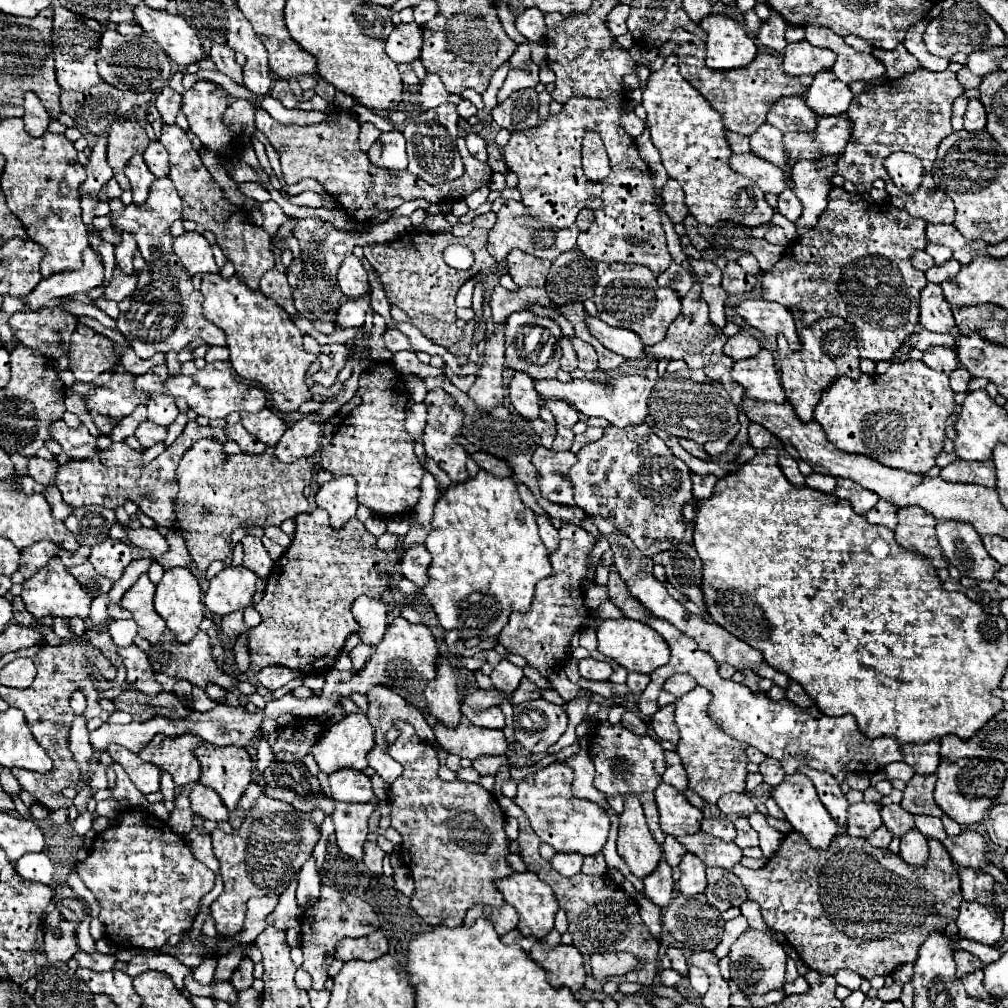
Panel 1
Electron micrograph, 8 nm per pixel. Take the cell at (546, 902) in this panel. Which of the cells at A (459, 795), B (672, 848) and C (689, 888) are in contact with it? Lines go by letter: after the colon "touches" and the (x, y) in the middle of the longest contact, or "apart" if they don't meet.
A: touches (497, 888)
B: apart
C: apart

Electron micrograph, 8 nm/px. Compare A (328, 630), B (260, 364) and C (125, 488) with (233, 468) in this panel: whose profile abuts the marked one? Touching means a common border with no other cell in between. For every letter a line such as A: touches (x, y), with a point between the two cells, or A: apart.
A: touches (303, 512)
B: apart
C: touches (178, 465)

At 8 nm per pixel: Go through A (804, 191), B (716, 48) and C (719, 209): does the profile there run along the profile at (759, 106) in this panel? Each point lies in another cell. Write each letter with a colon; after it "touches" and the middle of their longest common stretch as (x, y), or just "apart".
A: apart
B: touches (725, 69)
C: touches (697, 90)

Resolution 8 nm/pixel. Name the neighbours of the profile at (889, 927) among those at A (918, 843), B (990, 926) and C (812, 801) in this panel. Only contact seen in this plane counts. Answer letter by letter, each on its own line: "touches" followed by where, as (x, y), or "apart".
A: touches (913, 866)
B: touches (959, 909)
C: touches (813, 846)

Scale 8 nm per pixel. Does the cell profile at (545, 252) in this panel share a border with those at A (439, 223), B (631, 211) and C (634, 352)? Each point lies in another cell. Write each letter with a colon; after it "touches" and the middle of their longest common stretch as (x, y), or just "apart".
A: apart
B: touches (541, 220)
C: apart

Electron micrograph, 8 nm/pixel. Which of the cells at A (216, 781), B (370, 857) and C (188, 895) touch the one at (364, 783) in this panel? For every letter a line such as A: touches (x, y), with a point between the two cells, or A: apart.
A: apart
B: apart
C: apart

